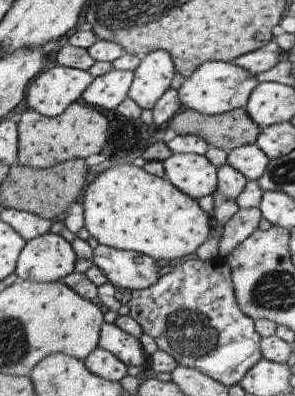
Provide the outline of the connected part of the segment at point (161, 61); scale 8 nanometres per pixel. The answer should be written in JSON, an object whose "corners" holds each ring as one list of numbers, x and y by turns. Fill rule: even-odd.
{"corners":[[155,50,140,60,128,91,142,110,152,110,165,91,171,87,176,69,172,57,165,50]]}

